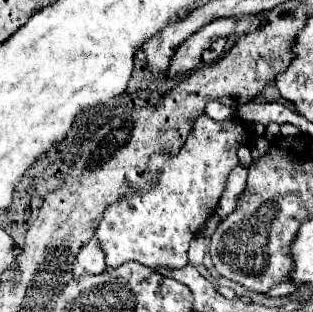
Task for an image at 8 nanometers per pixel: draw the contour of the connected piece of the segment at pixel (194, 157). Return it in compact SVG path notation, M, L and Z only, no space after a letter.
M201 116L193 124L179 154L155 154L149 170L159 176L159 182L149 192L131 194L121 204L107 208L105 218L97 228L95 238L105 250L107 266L115 268L129 260L141 262L149 268L185 266L189 262L187 250L191 238L215 212L227 176L239 164L237 148L243 140L249 140L245 122L235 118L215 122L209 116Z

